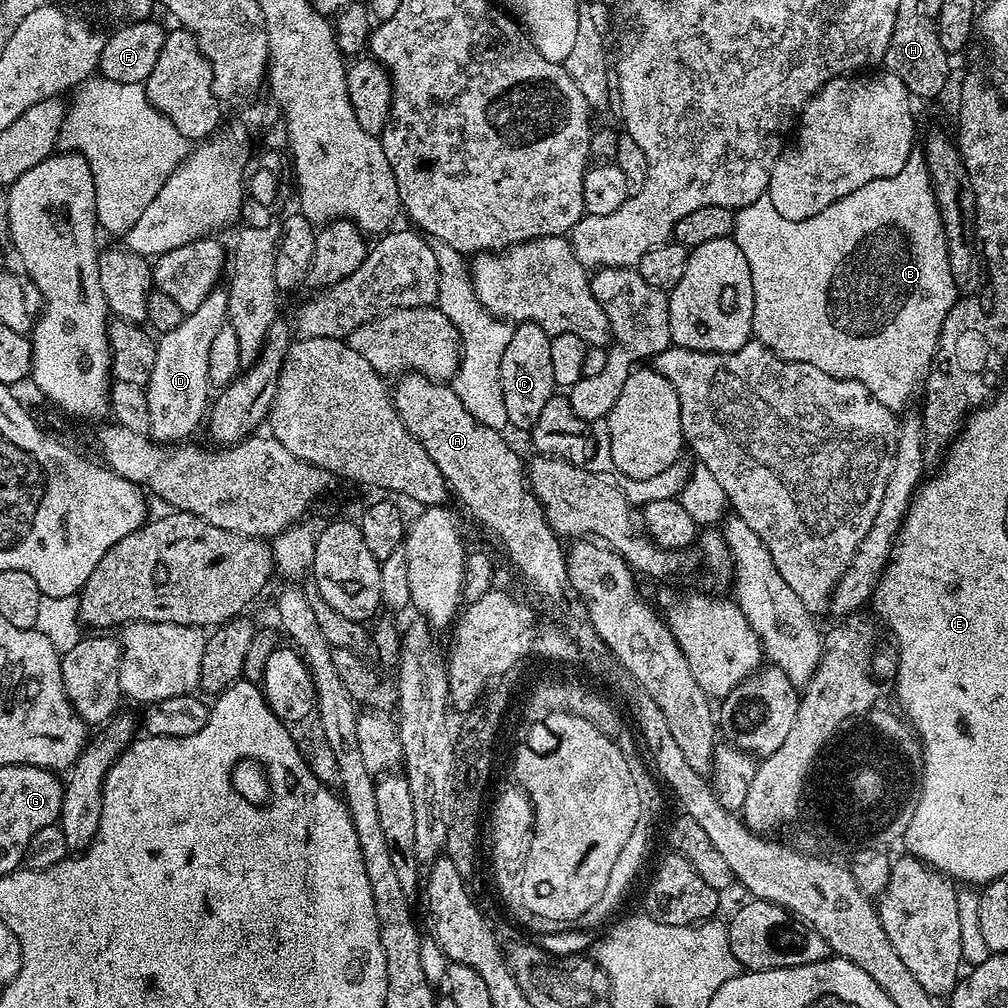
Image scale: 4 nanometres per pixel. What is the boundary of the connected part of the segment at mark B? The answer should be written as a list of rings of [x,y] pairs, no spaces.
[[[913,151],[912,157],[890,178],[878,178],[874,182],[866,182],[866,186],[858,186],[854,194],[846,194],[846,198],[838,198],[826,210],[817,216],[805,220],[782,218],[778,210],[774,210],[774,202],[770,202],[767,194],[760,196],[750,206],[736,212],[736,224],[732,228],[731,239],[736,241],[738,250],[746,254],[746,262],[750,266],[750,278],[754,282],[754,318],[752,319],[752,335],[770,350],[777,352],[783,360],[806,362],[810,366],[818,366],[818,370],[826,370],[839,380],[857,380],[882,402],[882,406],[899,410],[912,400],[912,395],[921,391],[924,377],[938,346],[938,338],[942,334],[942,324],[946,322],[946,314],[957,302],[958,289],[954,282],[954,274],[950,270],[950,254],[946,250],[946,230],[942,226],[942,218],[938,210],[938,202],[934,198],[932,179],[928,173],[928,163],[924,161],[923,151]]]

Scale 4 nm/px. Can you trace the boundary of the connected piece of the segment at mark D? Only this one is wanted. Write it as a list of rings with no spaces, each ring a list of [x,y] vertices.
[[[217,286],[202,301],[198,310],[187,313],[184,320],[174,330],[163,333],[156,340],[154,354],[154,370],[150,370],[150,378],[146,385],[146,402],[150,406],[150,426],[147,435],[151,439],[165,445],[173,442],[184,442],[196,427],[201,427],[206,416],[206,409],[210,404],[210,385],[208,383],[208,366],[210,364],[210,342],[214,342],[215,335],[228,319],[228,293],[223,287]]]

